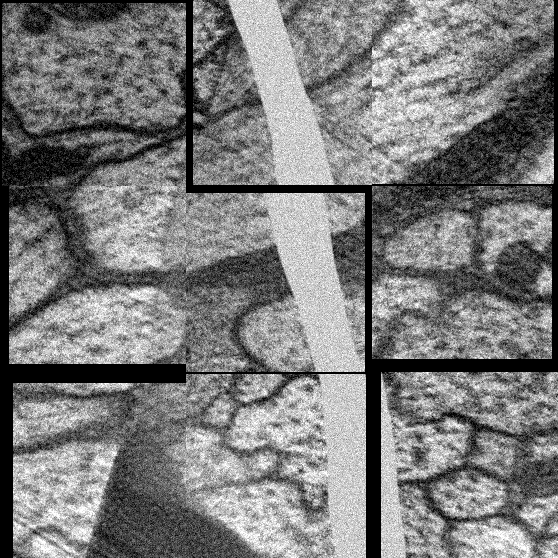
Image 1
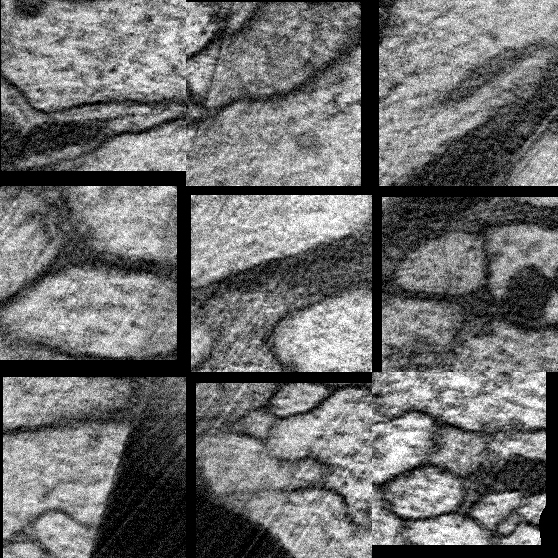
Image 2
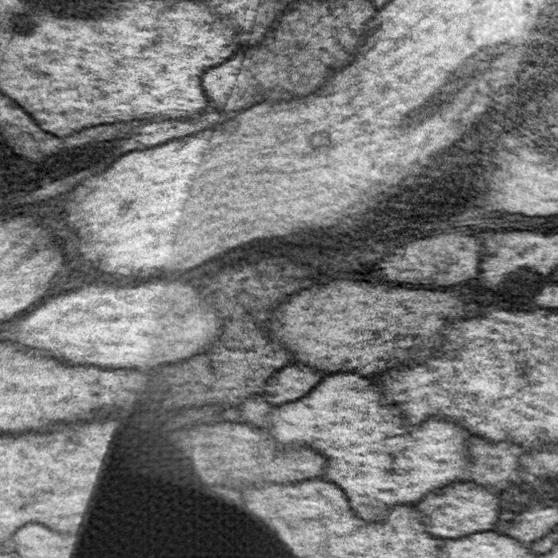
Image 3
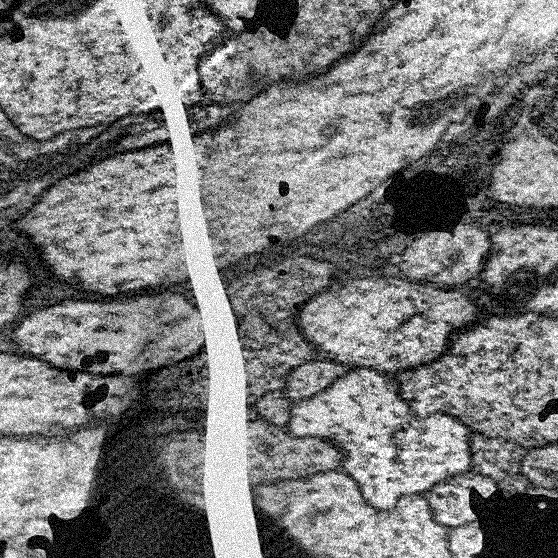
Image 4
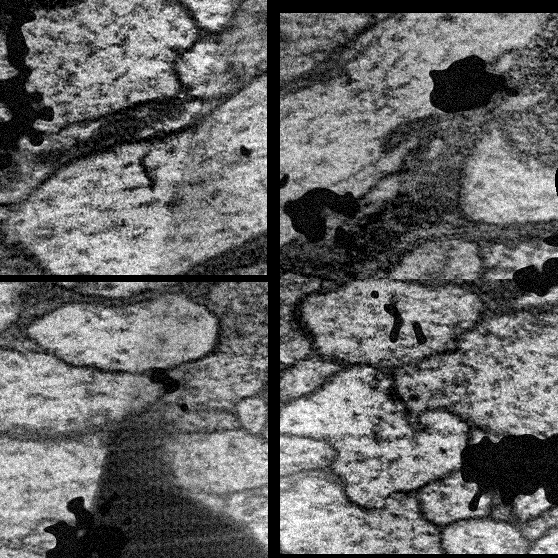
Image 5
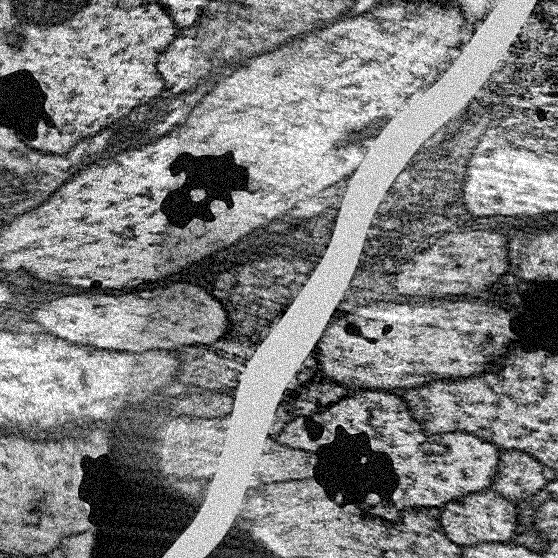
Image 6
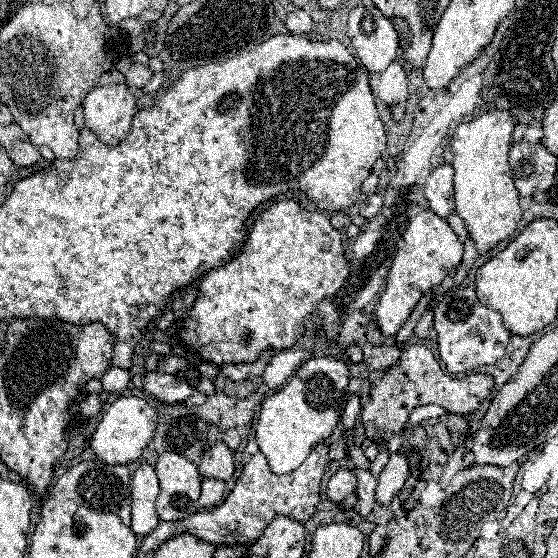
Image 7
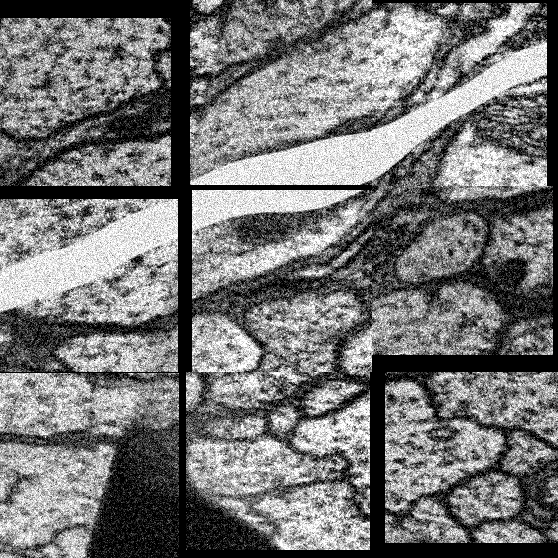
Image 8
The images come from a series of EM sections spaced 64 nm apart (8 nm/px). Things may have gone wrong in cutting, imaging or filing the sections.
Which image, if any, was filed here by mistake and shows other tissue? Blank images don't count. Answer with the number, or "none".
7

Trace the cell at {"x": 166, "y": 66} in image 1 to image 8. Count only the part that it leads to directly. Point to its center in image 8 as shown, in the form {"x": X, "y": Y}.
{"x": 45, "y": 51}

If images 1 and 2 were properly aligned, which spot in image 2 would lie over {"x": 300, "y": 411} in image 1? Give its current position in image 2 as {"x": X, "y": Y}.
{"x": 344, "y": 424}

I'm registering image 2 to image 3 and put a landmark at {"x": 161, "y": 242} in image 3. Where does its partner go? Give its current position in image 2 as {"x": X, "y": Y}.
{"x": 149, "y": 235}

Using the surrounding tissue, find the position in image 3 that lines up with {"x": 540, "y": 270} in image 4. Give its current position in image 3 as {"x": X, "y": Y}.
{"x": 543, "y": 270}

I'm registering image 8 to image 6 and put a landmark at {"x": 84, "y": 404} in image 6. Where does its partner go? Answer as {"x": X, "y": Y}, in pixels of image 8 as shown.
{"x": 91, "y": 422}

